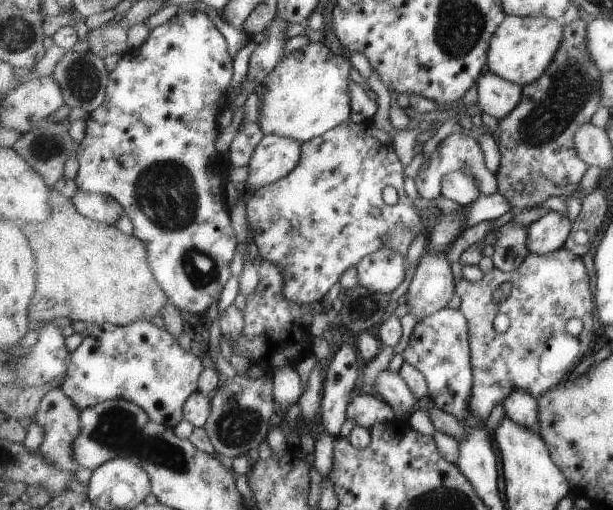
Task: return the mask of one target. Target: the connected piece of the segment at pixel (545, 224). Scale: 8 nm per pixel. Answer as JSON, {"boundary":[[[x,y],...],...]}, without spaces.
{"boundary":[[[549,211],[529,227],[529,249],[538,254],[562,250],[573,235],[572,219],[567,213]]]}

